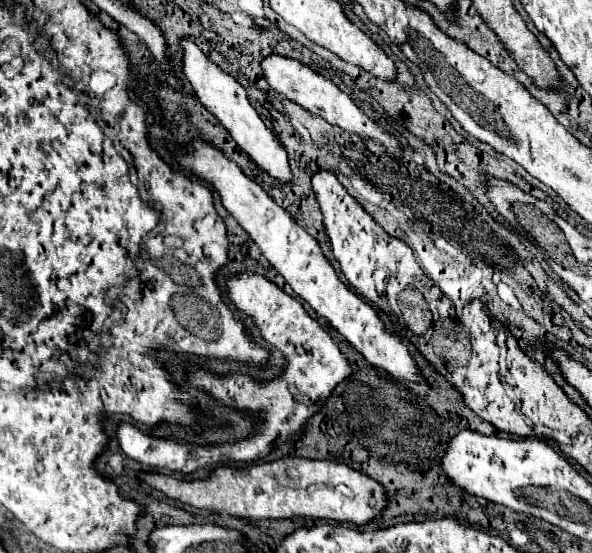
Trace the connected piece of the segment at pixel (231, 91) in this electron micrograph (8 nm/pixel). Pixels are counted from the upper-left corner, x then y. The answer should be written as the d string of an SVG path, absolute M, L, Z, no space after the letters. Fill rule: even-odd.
M182 41L182 49L184 49L184 75L192 83L192 87L196 91L198 99L202 101L202 105L220 119L220 123L228 129L232 139L240 145L240 149L244 153L250 155L250 159L260 169L264 169L270 177L274 177L276 181L280 181L284 185L292 183L292 169L290 169L290 163L288 163L286 147L272 133L272 129L268 129L264 125L264 121L260 119L256 109L250 105L250 101L246 97L246 89L234 77L226 75L218 65L210 63L206 59L206 55L196 47L196 43Z

